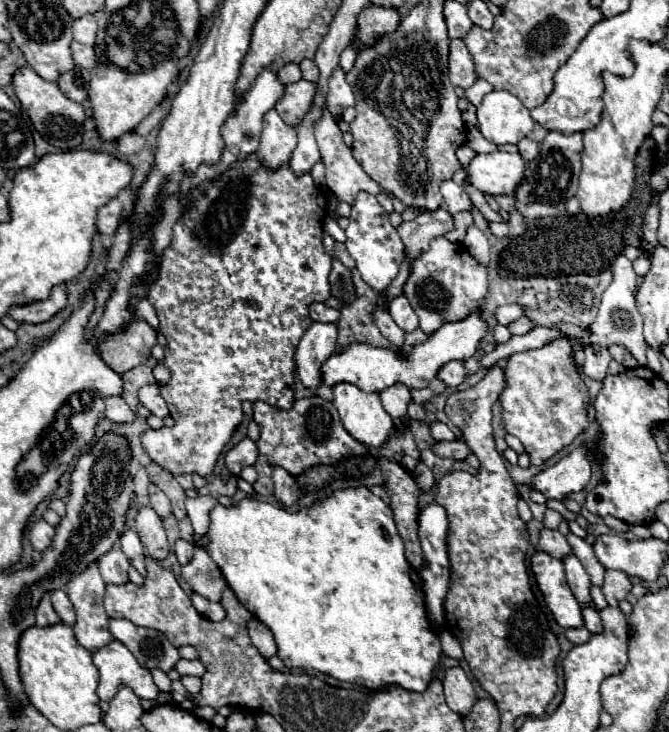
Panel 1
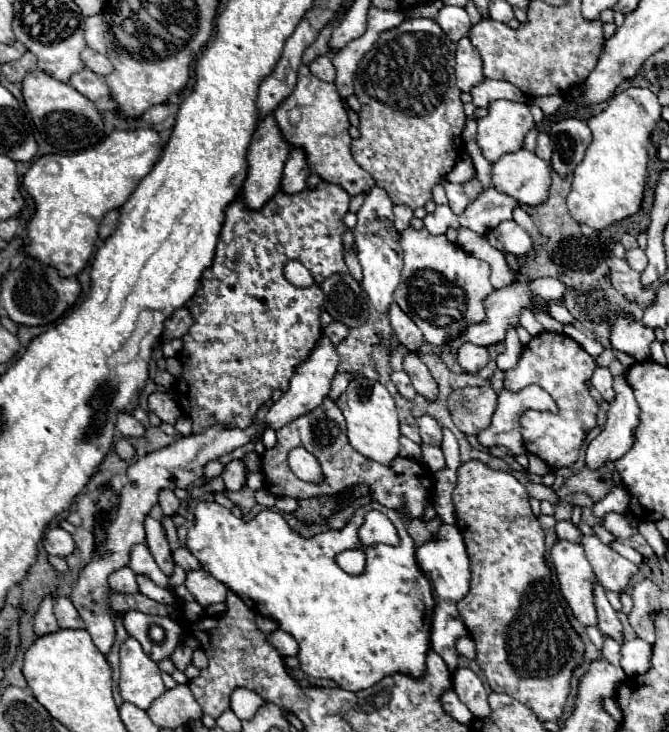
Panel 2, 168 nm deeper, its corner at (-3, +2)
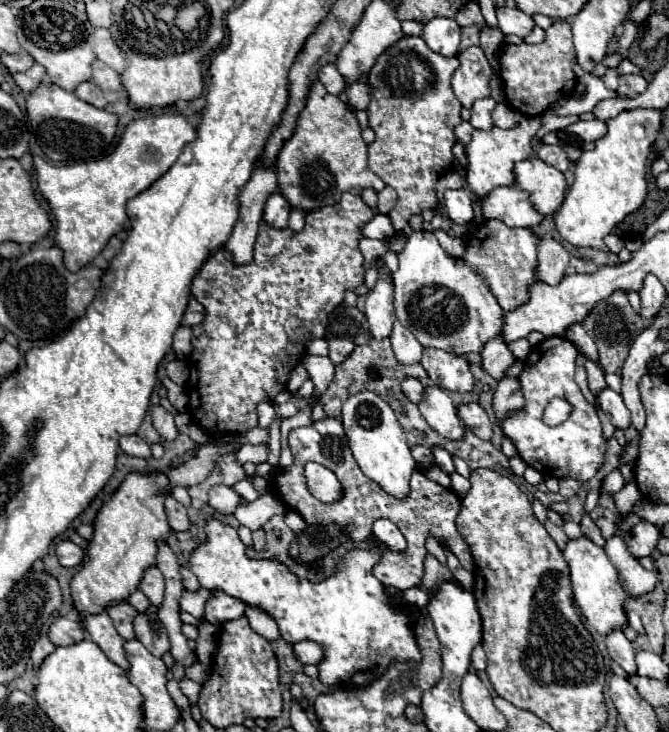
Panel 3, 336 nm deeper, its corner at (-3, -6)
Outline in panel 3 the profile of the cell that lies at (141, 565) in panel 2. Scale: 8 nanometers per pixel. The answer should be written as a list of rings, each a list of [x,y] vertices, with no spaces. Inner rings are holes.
[[[154,565],[148,567],[138,589],[150,599],[150,603],[160,605],[164,601],[164,577],[162,577],[162,573]]]

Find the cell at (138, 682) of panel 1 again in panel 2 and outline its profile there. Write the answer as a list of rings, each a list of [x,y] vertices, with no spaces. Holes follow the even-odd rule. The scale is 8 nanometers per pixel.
[[[128,637],[120,645],[120,693],[122,699],[134,703],[142,711],[148,711],[152,701],[158,699],[166,687],[162,683],[162,671],[142,651],[140,643]]]

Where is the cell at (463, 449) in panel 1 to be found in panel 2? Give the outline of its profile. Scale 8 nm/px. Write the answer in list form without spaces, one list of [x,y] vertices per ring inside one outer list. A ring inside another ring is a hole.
[[[538,385],[524,387],[520,391],[502,389],[498,393],[498,407],[492,415],[492,423],[488,429],[484,429],[478,439],[484,447],[504,445],[514,455],[526,453],[522,445],[522,433],[520,433],[520,417],[528,409],[540,409],[540,411],[554,411],[558,409],[554,405],[554,399],[540,389]]]

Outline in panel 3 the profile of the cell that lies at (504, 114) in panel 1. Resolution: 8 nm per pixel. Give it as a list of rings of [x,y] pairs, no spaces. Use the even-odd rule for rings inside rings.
[[[522,117],[522,121],[512,129],[500,129],[500,127],[492,127],[490,131],[476,129],[472,133],[472,141],[466,145],[468,163],[470,163],[470,169],[466,171],[466,183],[472,187],[472,191],[484,197],[494,187],[512,185],[514,183],[514,175],[512,175],[514,163],[528,159],[532,155],[532,141],[538,129],[540,129],[538,117]]]

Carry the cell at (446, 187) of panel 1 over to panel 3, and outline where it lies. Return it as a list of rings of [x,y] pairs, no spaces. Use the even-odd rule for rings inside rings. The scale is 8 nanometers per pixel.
[[[448,189],[444,193],[444,201],[446,201],[446,209],[448,209],[448,217],[458,223],[458,225],[468,225],[474,219],[474,209],[472,209],[472,201],[468,199],[468,195],[464,193],[464,189]]]

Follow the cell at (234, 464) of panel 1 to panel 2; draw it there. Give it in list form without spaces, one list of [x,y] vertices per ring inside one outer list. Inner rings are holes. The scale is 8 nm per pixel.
[[[232,461],[232,463],[228,463],[228,465],[224,467],[224,471],[222,471],[220,477],[224,479],[224,487],[226,487],[228,493],[242,489],[242,485],[244,485],[244,481],[246,481],[244,463],[242,463],[242,461]]]

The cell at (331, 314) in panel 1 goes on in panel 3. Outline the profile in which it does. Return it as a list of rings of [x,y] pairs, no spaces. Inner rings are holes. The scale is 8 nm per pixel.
[[[334,337],[334,339],[328,341],[328,349],[330,349],[328,357],[332,359],[334,365],[338,365],[338,363],[342,363],[342,361],[352,353],[354,343],[350,343],[350,341],[346,341],[346,339],[338,339],[338,337]]]

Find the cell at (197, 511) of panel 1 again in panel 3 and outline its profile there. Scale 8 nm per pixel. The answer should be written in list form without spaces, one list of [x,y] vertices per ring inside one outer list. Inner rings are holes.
[[[266,493],[251,502],[250,505],[238,506],[234,511],[234,517],[241,525],[254,531],[254,529],[262,527],[272,515],[282,515],[282,513],[284,513],[284,503],[278,497],[274,497],[272,493]]]

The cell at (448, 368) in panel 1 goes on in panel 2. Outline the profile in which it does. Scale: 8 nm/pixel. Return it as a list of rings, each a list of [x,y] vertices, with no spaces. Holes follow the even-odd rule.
[[[464,343],[458,349],[458,361],[466,373],[476,373],[488,365],[488,347]]]

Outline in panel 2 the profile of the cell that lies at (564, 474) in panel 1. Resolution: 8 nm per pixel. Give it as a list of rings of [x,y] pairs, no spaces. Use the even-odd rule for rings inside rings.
[[[626,373],[614,377],[616,399],[610,403],[610,413],[602,433],[588,445],[586,465],[598,469],[606,461],[620,459],[634,445],[634,431],[640,423],[640,407],[634,397]]]

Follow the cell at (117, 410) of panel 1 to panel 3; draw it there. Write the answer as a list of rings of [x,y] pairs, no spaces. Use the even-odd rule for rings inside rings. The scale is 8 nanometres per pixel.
[[[124,435],[120,437],[120,449],[128,455],[134,455],[134,457],[150,457],[150,445],[140,439],[138,435]]]

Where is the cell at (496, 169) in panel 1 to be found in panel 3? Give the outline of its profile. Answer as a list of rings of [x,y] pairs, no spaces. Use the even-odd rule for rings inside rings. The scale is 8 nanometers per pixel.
[[[538,157],[524,159],[514,165],[514,185],[530,193],[534,209],[542,215],[552,215],[564,201],[566,181],[562,171],[546,165]]]

